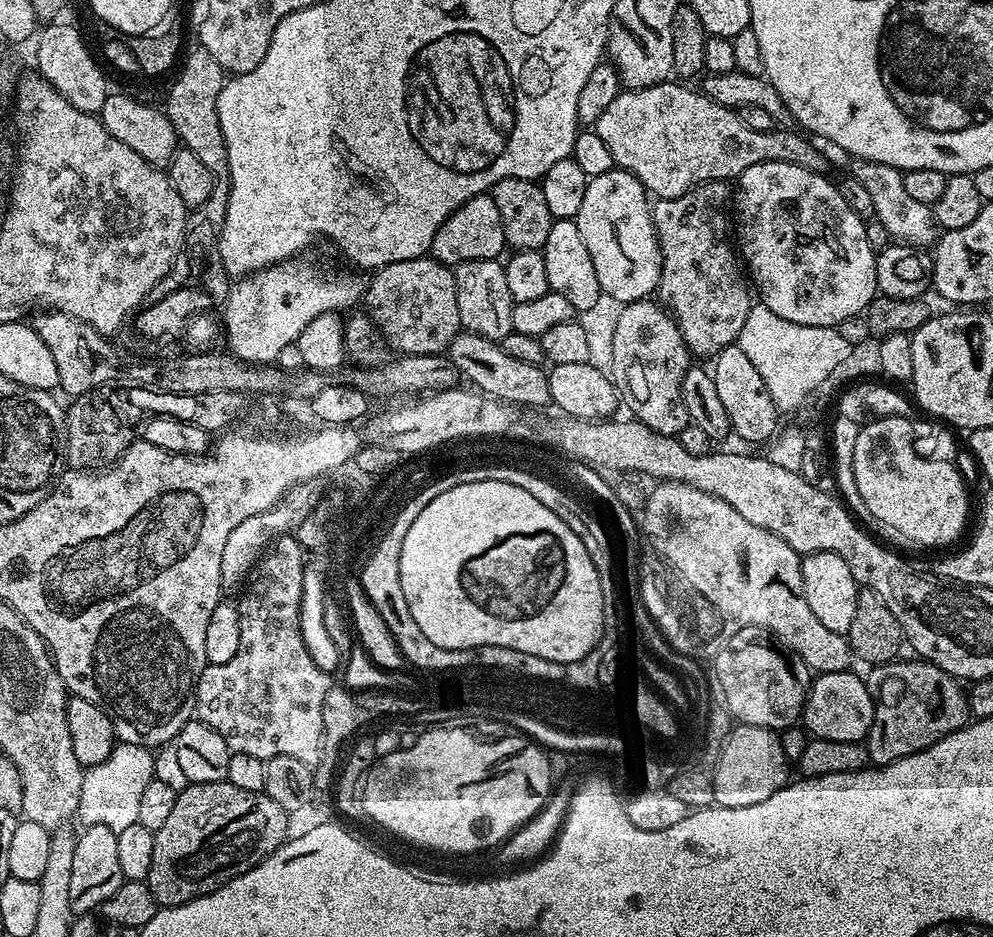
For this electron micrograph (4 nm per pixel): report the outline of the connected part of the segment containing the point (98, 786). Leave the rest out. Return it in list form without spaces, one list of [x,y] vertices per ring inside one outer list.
[[[120,742],[105,762],[87,769],[82,780],[76,815],[81,825],[104,825],[115,832],[121,832],[137,824],[142,793],[154,779],[154,757],[147,745]]]

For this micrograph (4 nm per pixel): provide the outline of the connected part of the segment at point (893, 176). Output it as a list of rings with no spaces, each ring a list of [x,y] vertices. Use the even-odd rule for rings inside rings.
[[[853,159],[851,179],[866,186],[870,199],[874,201],[871,211],[875,219],[886,228],[891,239],[917,250],[931,249],[938,239],[938,225],[929,205],[918,202],[909,194],[904,185],[904,172],[882,162]]]

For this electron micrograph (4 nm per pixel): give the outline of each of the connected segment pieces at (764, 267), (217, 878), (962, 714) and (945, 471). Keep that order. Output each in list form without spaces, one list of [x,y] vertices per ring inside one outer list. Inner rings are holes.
[[[786,162],[750,166],[750,170],[738,177],[740,201],[734,204],[734,236],[747,275],[758,293],[759,303],[774,310],[778,318],[786,318],[786,322],[834,328],[846,318],[861,315],[878,295],[875,276],[877,253],[872,252],[866,240],[861,213],[846,203],[839,187],[835,188],[824,179],[828,178]]]
[[[229,780],[189,783],[187,788],[177,791],[171,813],[154,834],[154,858],[150,861],[150,874],[146,882],[157,905],[160,908],[173,908],[189,904],[258,866],[289,839],[289,817],[287,810],[278,806],[278,802],[274,802],[274,798],[267,796],[264,791],[242,790]]]
[[[904,659],[877,664],[866,676],[868,693],[874,702],[874,718],[868,728],[866,747],[869,761],[876,766],[898,762],[934,746],[934,742],[965,727],[970,716],[965,689],[960,689],[963,688],[961,681],[926,660]]]
[[[892,417],[888,421],[876,420],[863,425],[858,436],[863,446],[857,447],[854,458],[854,482],[858,482],[858,494],[866,506],[869,516],[878,518],[878,522],[887,522],[889,526],[896,527],[899,532],[906,534],[913,545],[921,544],[924,548],[940,548],[943,544],[952,544],[963,534],[964,524],[968,516],[964,513],[964,495],[968,488],[960,475],[961,469],[949,468],[945,464],[931,464],[922,459],[917,460],[913,455],[914,437],[911,436],[913,421]]]

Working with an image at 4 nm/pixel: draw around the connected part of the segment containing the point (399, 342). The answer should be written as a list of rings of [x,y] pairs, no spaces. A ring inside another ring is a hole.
[[[419,256],[406,262],[394,262],[379,269],[373,280],[366,284],[366,304],[371,309],[373,325],[386,341],[389,349],[405,356],[440,354],[452,343],[453,338],[461,331],[458,318],[458,294],[454,286],[455,271],[447,264],[439,264],[428,256]]]

